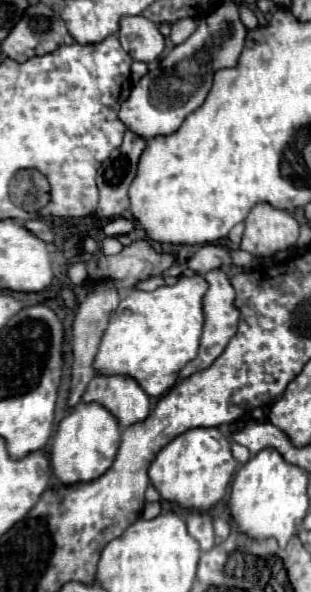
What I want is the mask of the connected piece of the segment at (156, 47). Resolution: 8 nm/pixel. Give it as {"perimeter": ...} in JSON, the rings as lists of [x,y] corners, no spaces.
{"perimeter":[[[144,16],[122,18],[118,38],[124,50],[138,62],[154,62],[166,46],[158,26]]]}

